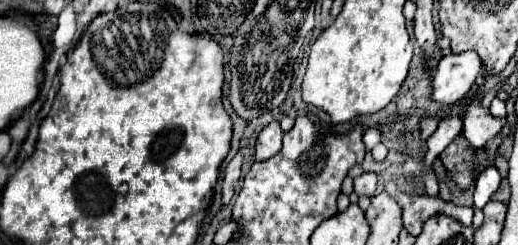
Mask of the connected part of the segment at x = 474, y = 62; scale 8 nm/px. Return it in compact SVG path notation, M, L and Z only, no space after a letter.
M472 51L442 57L432 77L430 99L440 105L452 105L460 101L474 85L478 71L480 71L480 57Z

